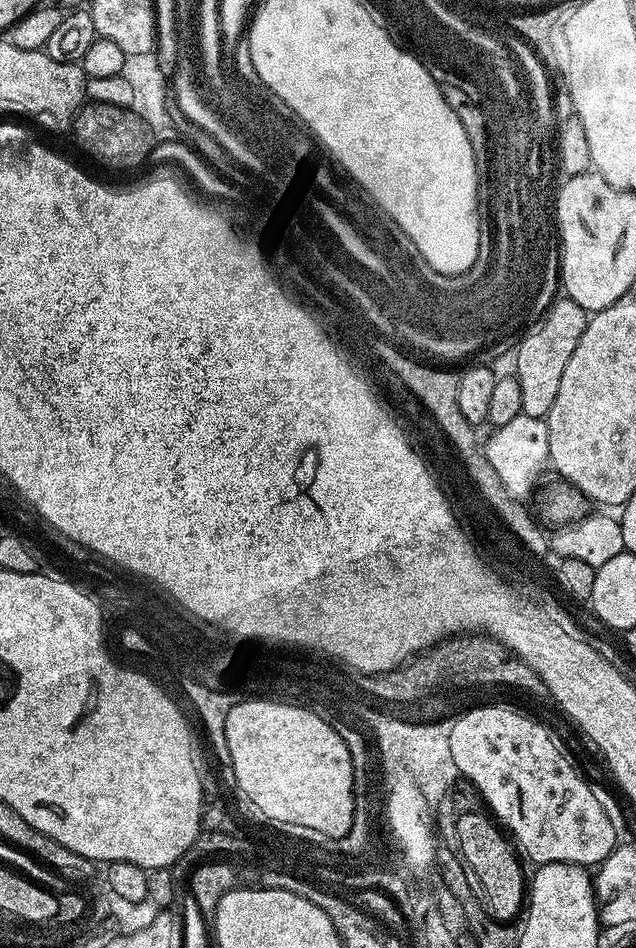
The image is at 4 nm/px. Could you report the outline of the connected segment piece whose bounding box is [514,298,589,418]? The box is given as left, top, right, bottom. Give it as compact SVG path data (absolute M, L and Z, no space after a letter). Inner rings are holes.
M556 298L549 306L544 321L519 341L520 349L516 352L514 375L522 386L520 410L523 415L547 417L550 406L554 406L554 397L558 395L558 382L562 382L562 370L566 370L566 362L570 362L570 354L574 354L574 346L578 346L578 338L582 338L582 330L586 330L588 317L589 313L585 312L582 306L578 306L578 302L567 298Z

